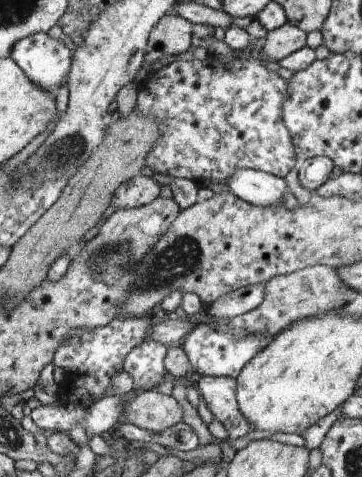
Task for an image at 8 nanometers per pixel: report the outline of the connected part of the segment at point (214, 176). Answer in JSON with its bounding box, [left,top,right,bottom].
[136,53,298,184]

